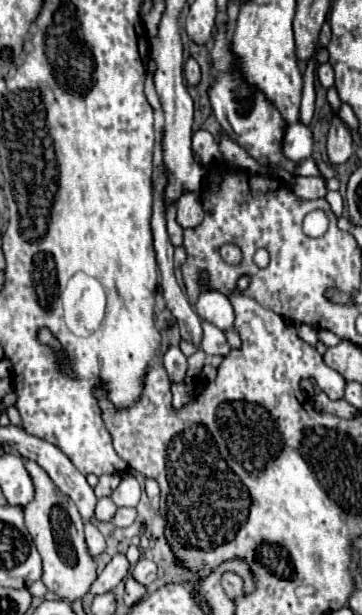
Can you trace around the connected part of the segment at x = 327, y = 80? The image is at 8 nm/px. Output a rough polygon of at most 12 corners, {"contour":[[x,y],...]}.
{"contour":[[330,63],[318,67],[318,81],[326,89],[334,85]]}

